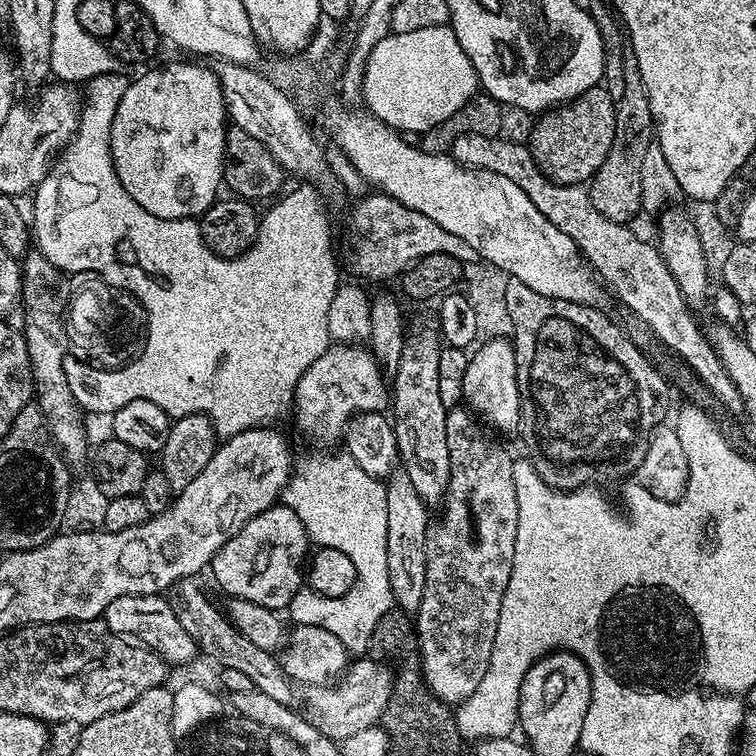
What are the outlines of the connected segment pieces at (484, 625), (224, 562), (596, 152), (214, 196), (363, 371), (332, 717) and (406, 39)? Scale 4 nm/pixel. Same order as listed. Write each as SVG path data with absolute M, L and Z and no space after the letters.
M458 406L449 409L446 442L450 457L450 482L440 506L440 518L427 532L425 589L414 616L423 683L427 691L430 690L439 699L436 699L439 703L446 702L451 706L458 706L474 690L478 690L478 682L482 682L482 674L486 674L517 541L518 504L514 491L513 457L492 444L483 430L481 423L467 409Z
M277 502L262 514L250 518L234 538L218 550L212 559L210 573L229 597L252 600L258 606L273 610L287 609L288 603L302 588L302 569L310 552L310 541L298 514L283 502Z
M597 86L584 92L576 100L570 100L559 110L549 110L539 117L540 120L532 128L530 147L540 173L556 184L579 184L591 181L592 175L606 162L606 154L610 154L610 142L614 142L614 122L616 109L614 101L608 96L605 87Z
M168 64L165 68L156 68L153 72L142 73L137 80L133 79L129 83L122 100L118 103L118 110L114 114L113 125L110 127L110 150L112 151L114 170L118 174L118 182L122 182L126 194L130 194L130 198L134 198L134 202L138 202L138 206L142 206L142 210L146 210L146 214L154 214L154 218L162 218L163 220L200 218L212 204L217 202L221 195L221 193L219 194L220 188L222 192L224 157L226 155L224 139L228 133L226 127L228 123L229 119L224 106L224 95L220 89L220 80L210 68L199 68L196 64Z
M329 346L322 358L298 378L294 401L297 426L320 444L337 443L353 417L385 407L386 380L384 384L380 375L382 369L367 347Z
M353 663L350 670L345 671L335 681L334 686L316 686L309 691L312 693L308 696L307 720L314 726L318 726L322 734L326 734L334 741L343 742L346 738L350 738L350 734L358 734L367 728L375 728L381 723L381 716L391 697L394 672L388 669L387 663L367 663Z
M450 26L416 30L410 34L391 34L384 41L378 42L370 54L366 74L363 76L361 97L371 111L369 113L393 131L423 134L452 117L477 95L478 90L472 87L474 72L473 64L466 57Z

